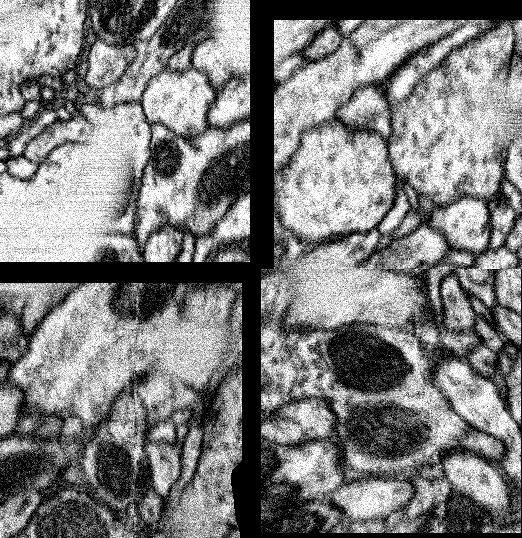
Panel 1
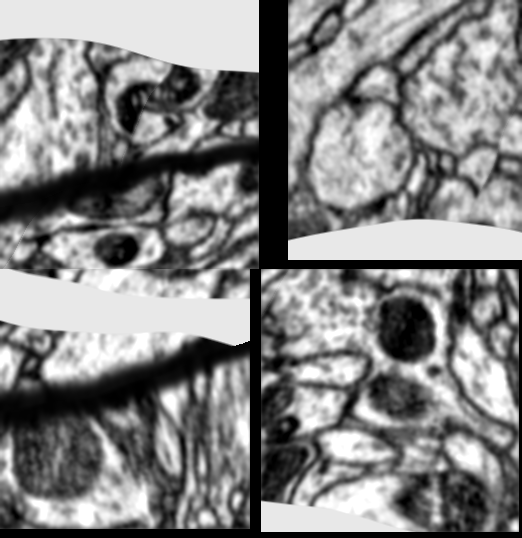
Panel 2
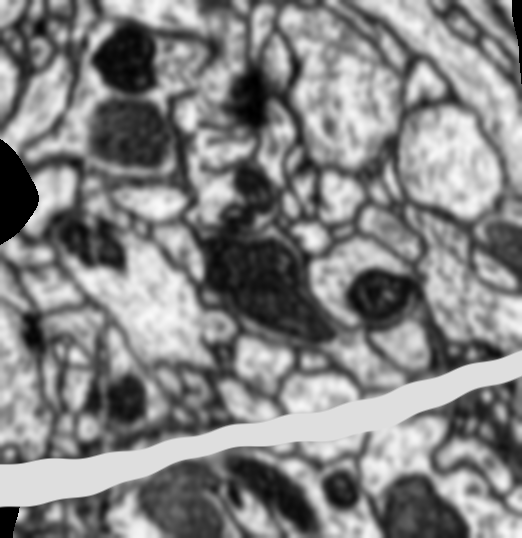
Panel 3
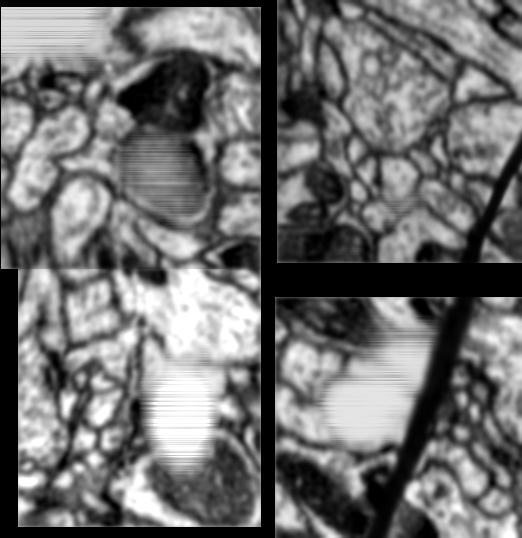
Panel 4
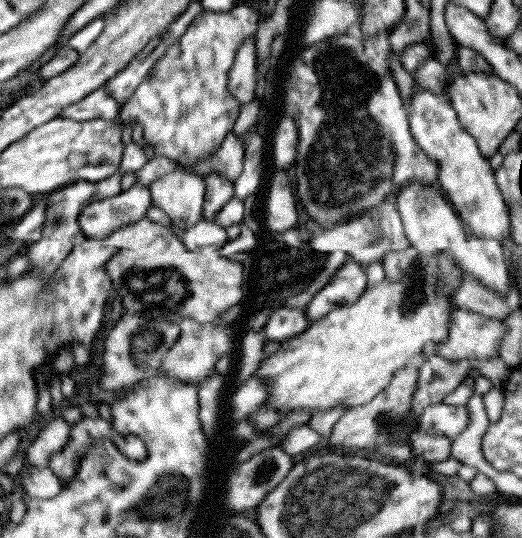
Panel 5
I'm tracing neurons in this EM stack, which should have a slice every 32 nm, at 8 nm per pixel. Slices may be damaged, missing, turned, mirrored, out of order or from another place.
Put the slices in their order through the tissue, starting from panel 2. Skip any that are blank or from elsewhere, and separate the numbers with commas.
2, 1, 3, 4, 5

